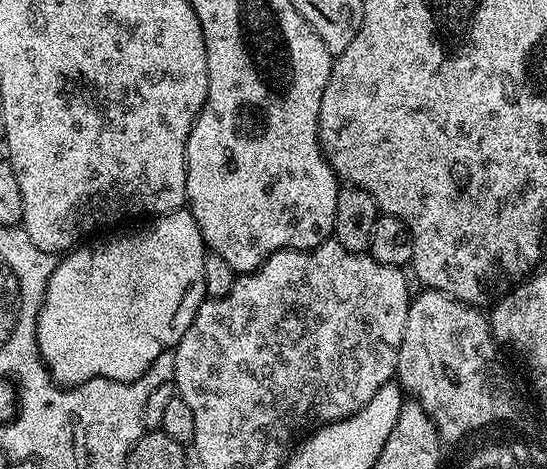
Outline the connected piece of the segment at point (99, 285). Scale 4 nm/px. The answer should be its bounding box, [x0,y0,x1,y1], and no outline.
[36,208,206,386]

